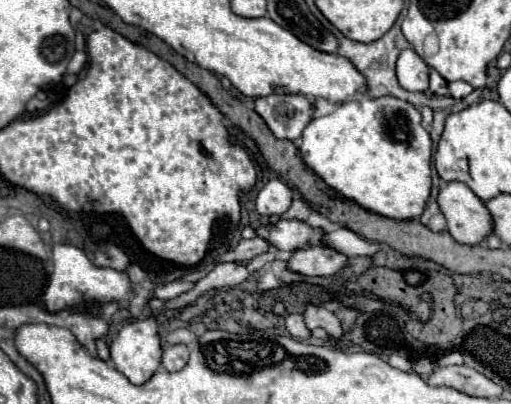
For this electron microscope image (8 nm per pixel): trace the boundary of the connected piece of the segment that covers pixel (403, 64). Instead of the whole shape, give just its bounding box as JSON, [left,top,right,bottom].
[396,49,428,91]

